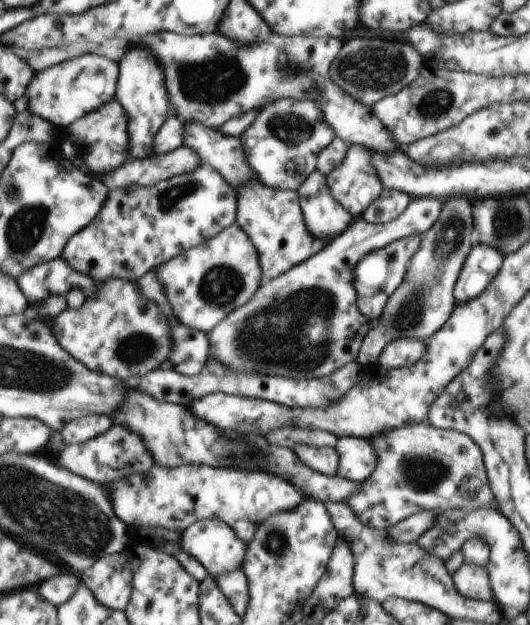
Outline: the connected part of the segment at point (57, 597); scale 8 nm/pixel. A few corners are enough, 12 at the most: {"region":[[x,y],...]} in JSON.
{"region":[[63,570],[36,588],[53,606],[71,600],[82,581]]}

